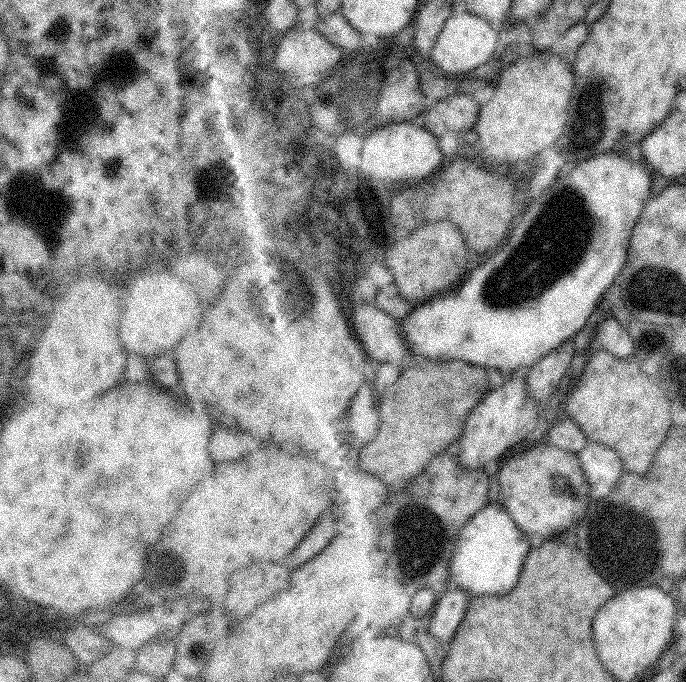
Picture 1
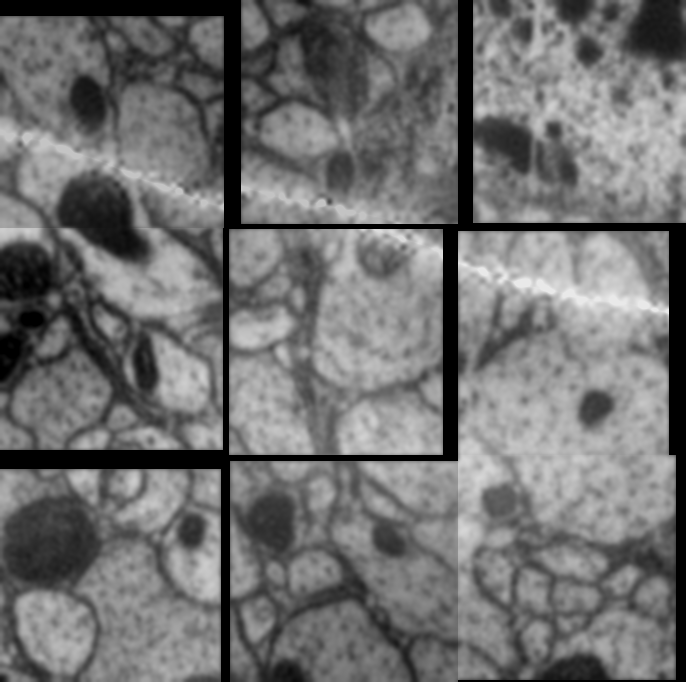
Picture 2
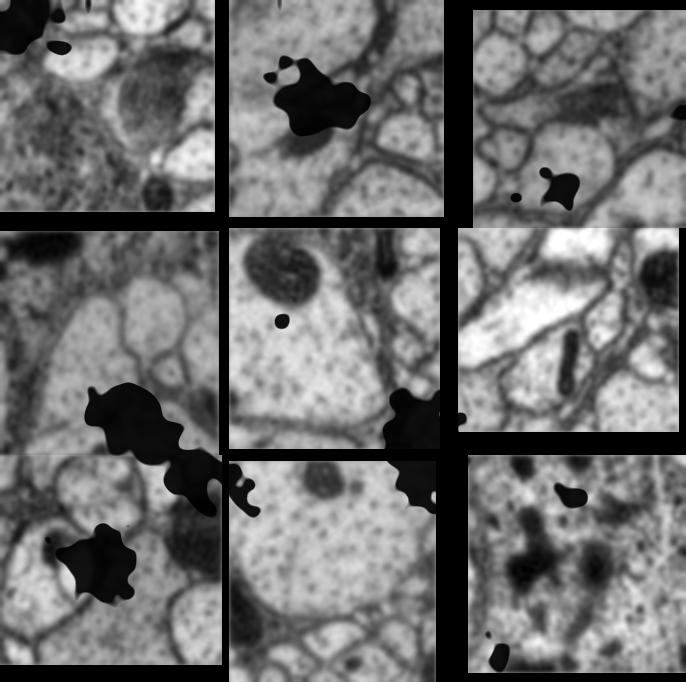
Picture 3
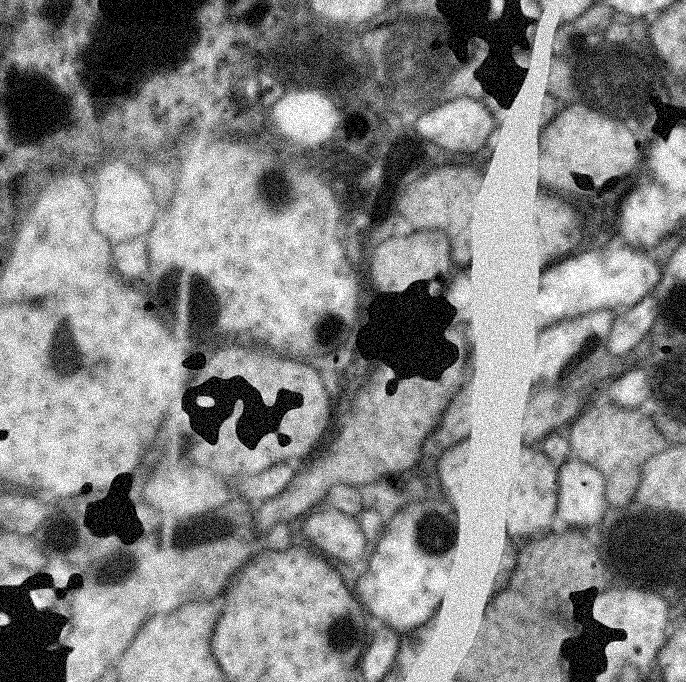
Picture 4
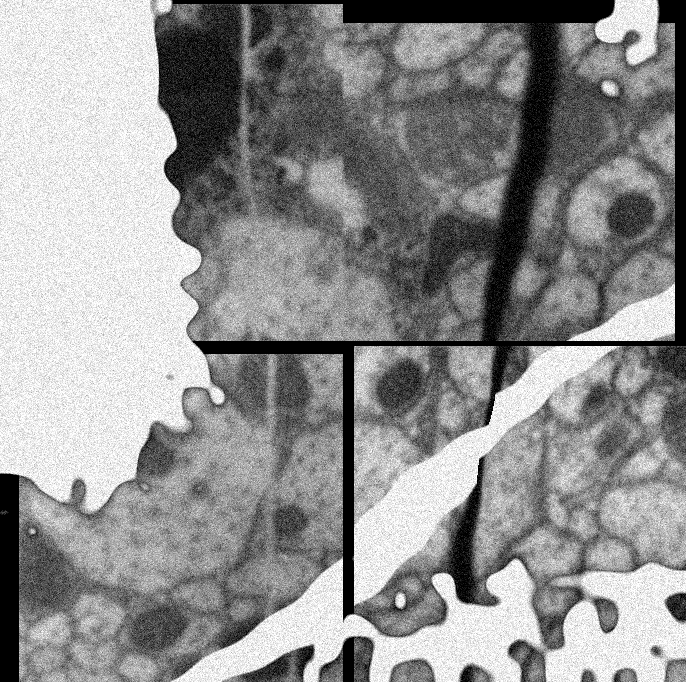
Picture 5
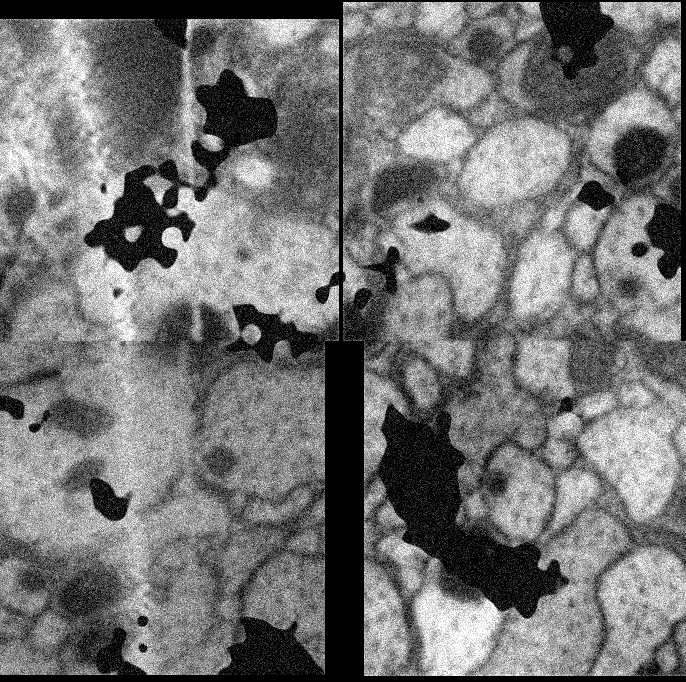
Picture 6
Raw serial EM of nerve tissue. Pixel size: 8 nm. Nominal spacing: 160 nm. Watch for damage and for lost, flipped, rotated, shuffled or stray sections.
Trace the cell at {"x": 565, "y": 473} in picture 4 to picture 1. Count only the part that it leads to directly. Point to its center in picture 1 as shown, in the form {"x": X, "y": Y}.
{"x": 605, "y": 466}

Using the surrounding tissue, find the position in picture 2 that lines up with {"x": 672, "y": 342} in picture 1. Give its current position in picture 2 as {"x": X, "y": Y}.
{"x": 2, "y": 326}

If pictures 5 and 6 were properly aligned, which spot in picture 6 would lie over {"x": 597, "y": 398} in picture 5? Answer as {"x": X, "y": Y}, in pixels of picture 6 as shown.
{"x": 551, "y": 329}

